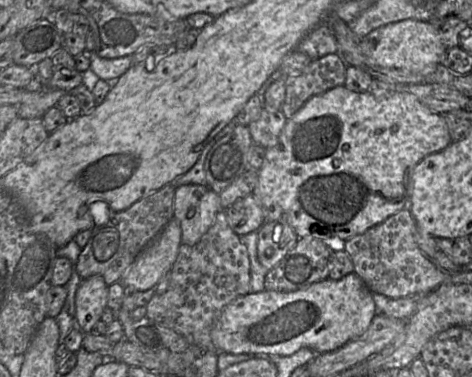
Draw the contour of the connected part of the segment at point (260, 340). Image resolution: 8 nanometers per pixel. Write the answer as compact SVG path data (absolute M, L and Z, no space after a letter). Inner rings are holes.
M352 272L340 280L327 278L296 291L263 290L240 296L223 308L211 330L211 339L219 352L231 354L289 356L301 348L324 354L363 335L375 315L373 293Z

